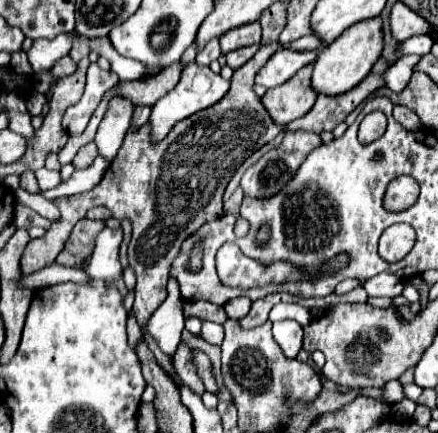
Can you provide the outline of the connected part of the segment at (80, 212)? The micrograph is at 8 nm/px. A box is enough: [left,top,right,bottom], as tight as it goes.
[20,42,282,326]

